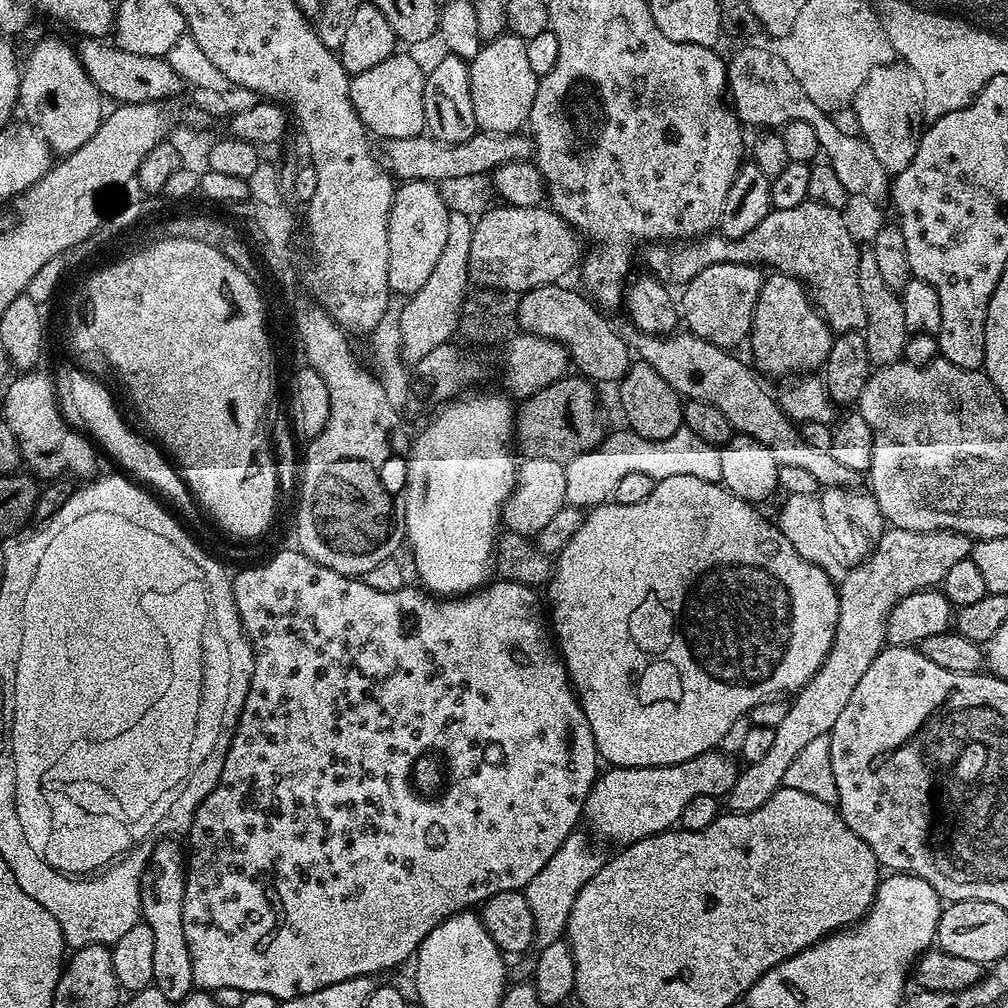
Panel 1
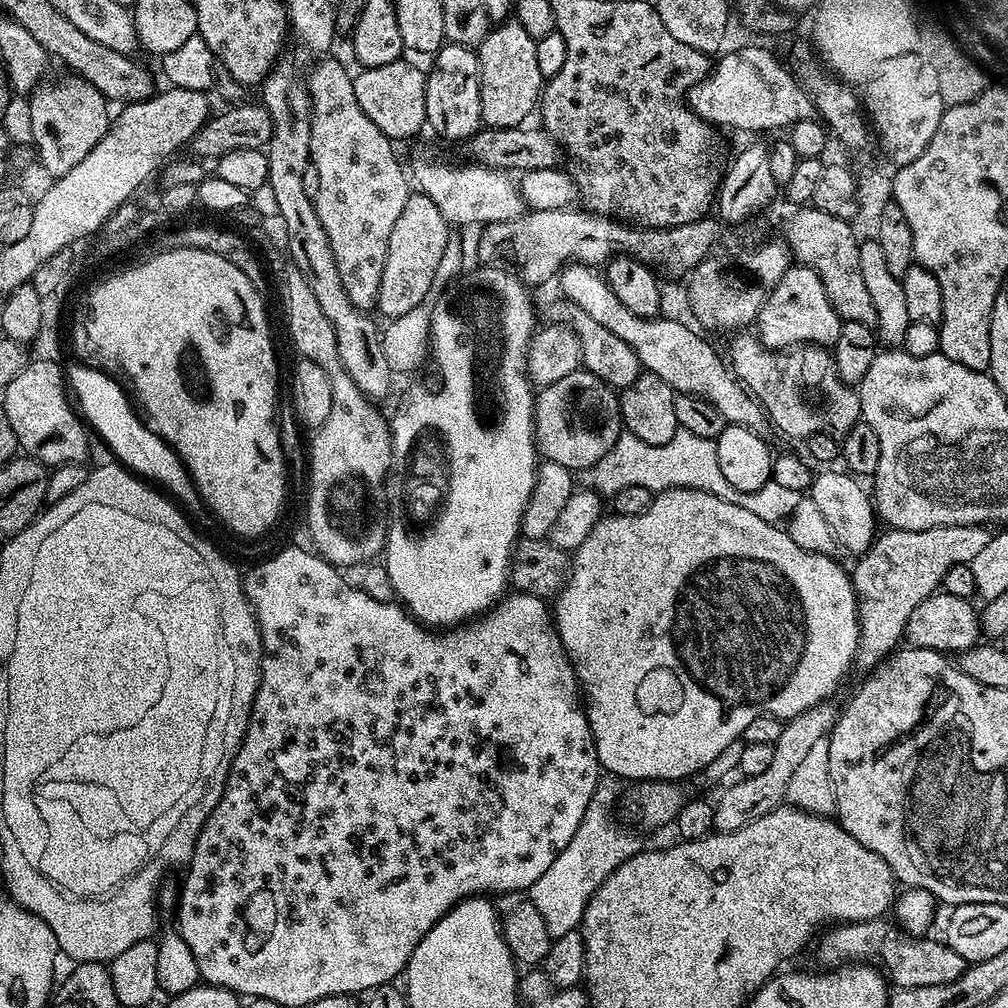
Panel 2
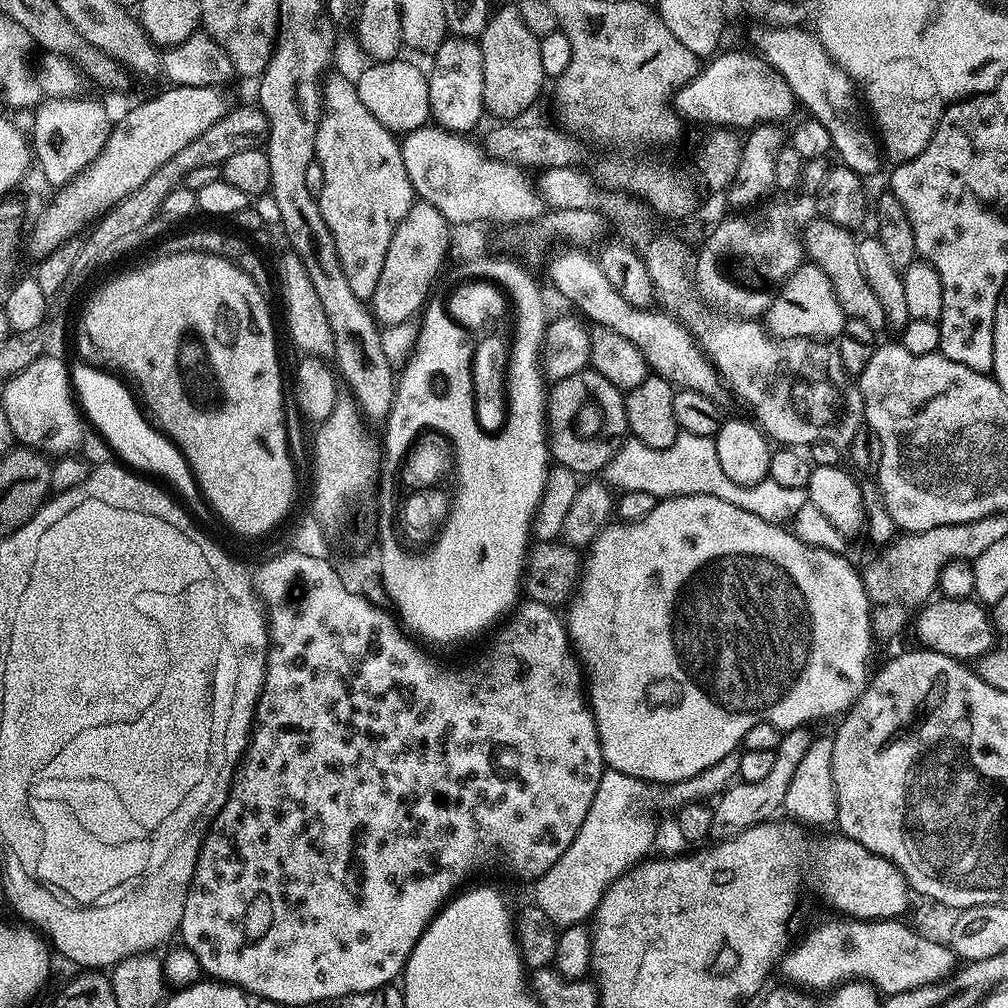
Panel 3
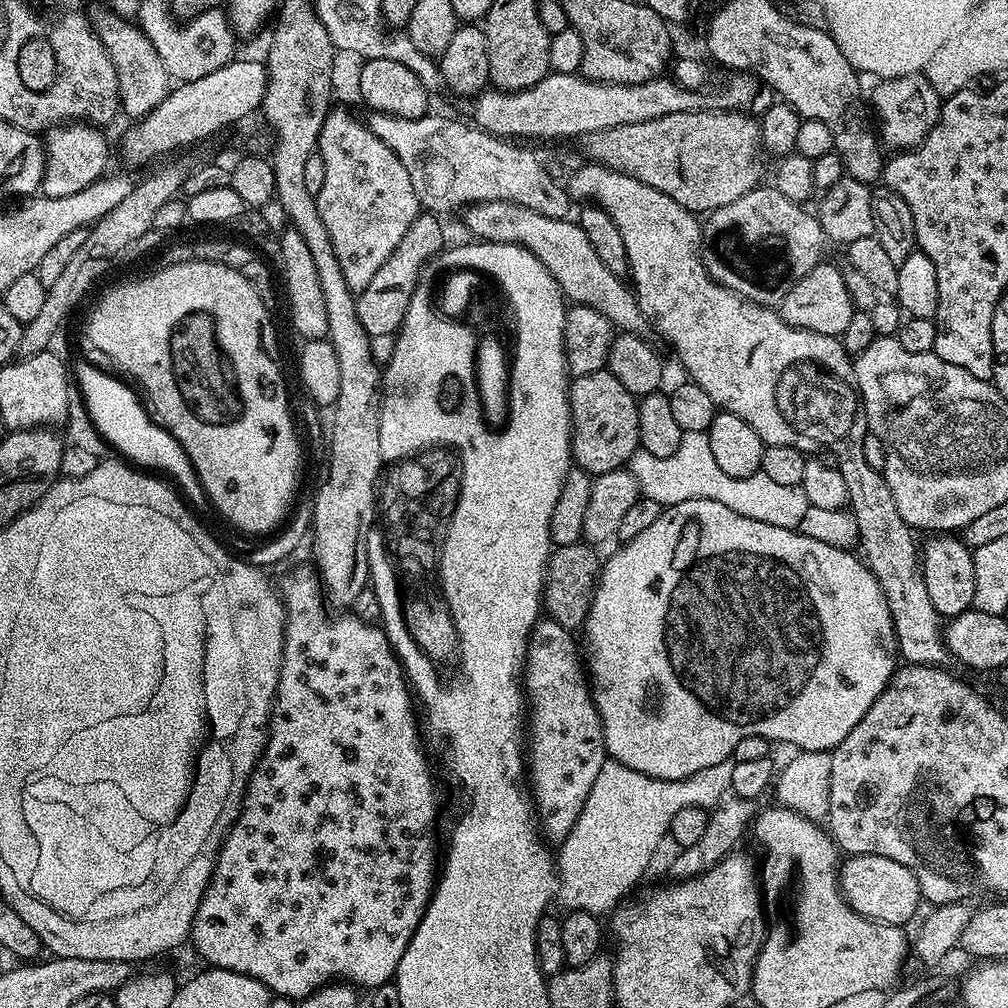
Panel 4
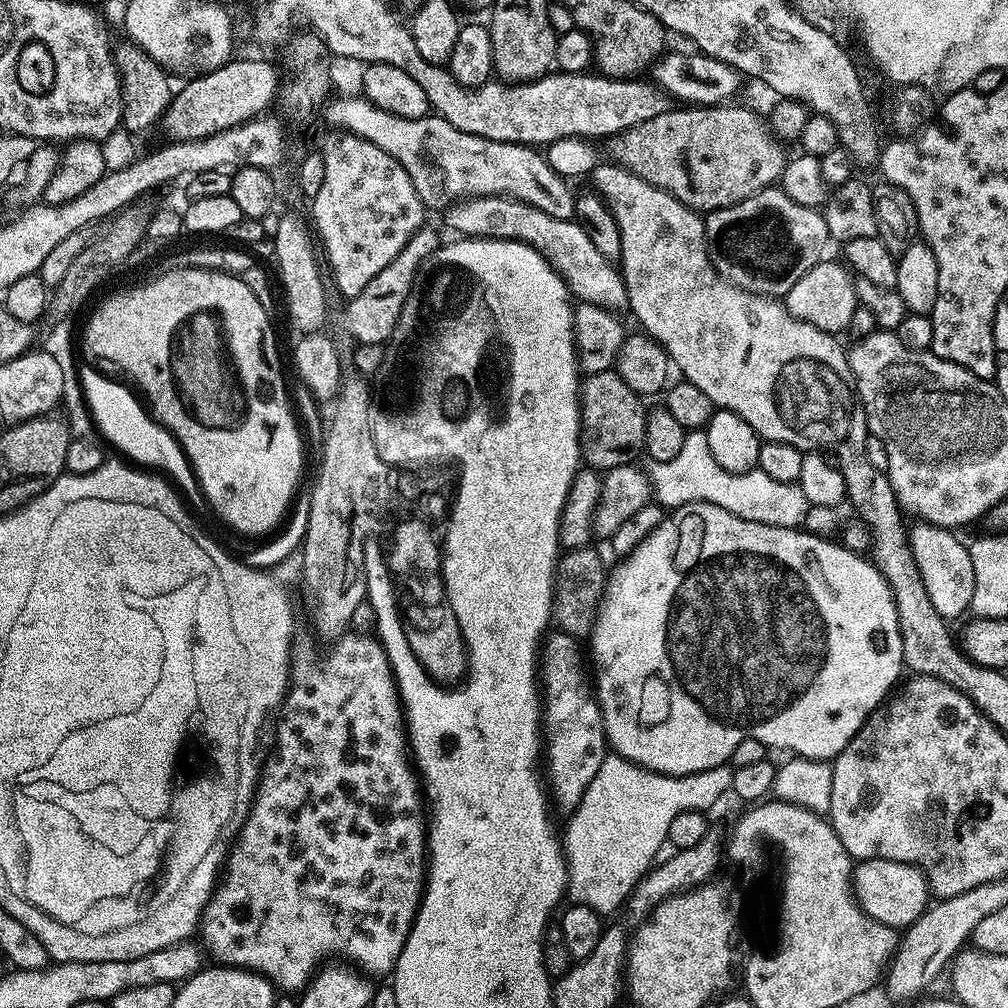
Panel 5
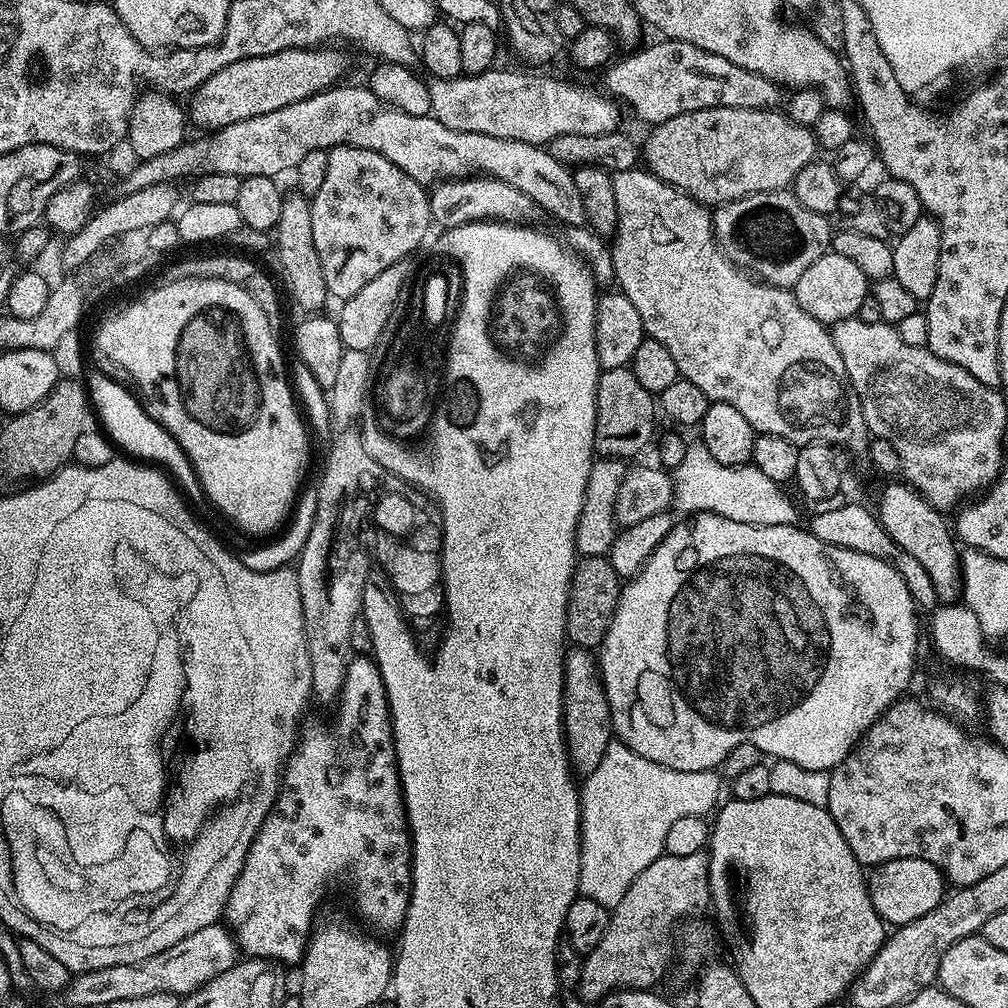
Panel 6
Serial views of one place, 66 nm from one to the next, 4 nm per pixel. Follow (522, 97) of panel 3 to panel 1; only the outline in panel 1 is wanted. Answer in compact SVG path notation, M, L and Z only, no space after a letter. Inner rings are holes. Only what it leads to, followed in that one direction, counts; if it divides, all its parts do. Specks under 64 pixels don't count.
M503 34L481 47L479 54L469 63L470 102L473 103L477 129L490 136L510 136L519 133L528 123L530 106L538 77L530 70L526 59L526 41L520 36Z

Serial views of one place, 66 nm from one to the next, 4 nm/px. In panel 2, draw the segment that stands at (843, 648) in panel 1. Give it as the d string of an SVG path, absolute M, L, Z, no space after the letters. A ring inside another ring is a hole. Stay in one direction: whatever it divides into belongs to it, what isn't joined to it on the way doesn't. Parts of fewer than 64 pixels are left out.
M955 524L913 532L897 528L881 531L872 541L871 548L857 559L860 561L857 562L856 569L851 569L850 572L852 588L856 592L856 602L860 610L860 644L856 647L855 667L871 670L881 660L897 651L914 606L918 606L926 597L937 591L943 585L945 574L954 566L975 565L982 549L988 545L993 535L993 529L983 524ZM825 702L815 704L810 710L787 721L774 744L774 758L770 761L768 769L763 774L743 777L739 781L741 784L730 785L721 794L720 801L715 801L713 829L717 832L742 830L742 826L781 807L785 803L786 786L790 786L790 777L793 776L794 769L805 760L806 753L814 747L814 742L825 739L831 733L837 715L838 708L835 708L832 702Z

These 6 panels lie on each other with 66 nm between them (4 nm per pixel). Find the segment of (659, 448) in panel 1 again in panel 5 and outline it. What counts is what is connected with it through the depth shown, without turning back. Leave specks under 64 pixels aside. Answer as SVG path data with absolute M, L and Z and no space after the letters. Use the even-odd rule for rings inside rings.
M704 430L689 431L682 442L682 451L675 458L670 458L670 462L652 464L650 479L655 503L668 510L681 508L683 504L706 502L722 506L722 510L738 518L746 518L750 522L777 524L780 528L800 528L810 507L799 483L774 482L774 478L758 470L751 472L722 470L722 466L714 462L714 454L710 454L708 434Z

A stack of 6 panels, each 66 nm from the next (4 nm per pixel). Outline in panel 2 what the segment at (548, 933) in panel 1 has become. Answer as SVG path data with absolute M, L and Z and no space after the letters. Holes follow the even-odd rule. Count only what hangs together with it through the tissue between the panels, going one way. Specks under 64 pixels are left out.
M612 778L601 779L594 790L590 806L586 806L586 814L582 814L582 822L578 830L574 830L574 838L570 838L570 846L550 862L550 870L538 878L531 888L527 889L527 899L546 918L546 930L550 930L553 940L562 938L562 934L575 932L584 918L584 911L598 886L616 869L622 866L637 852L642 844L632 832L627 832L622 825L616 824L612 817L612 807L616 804L616 784Z

